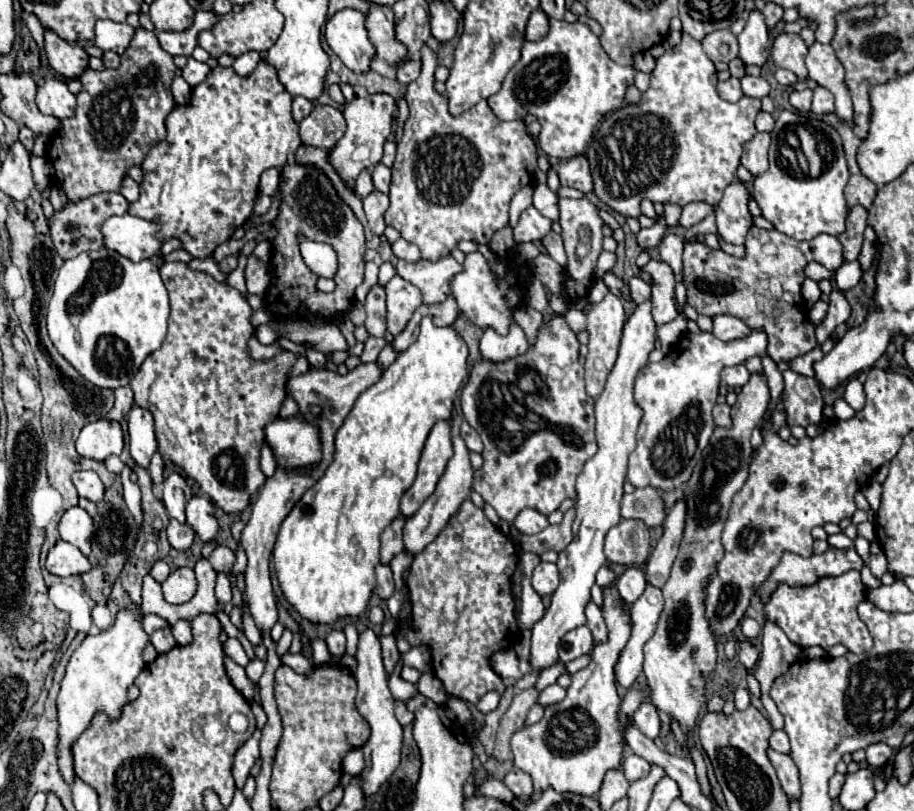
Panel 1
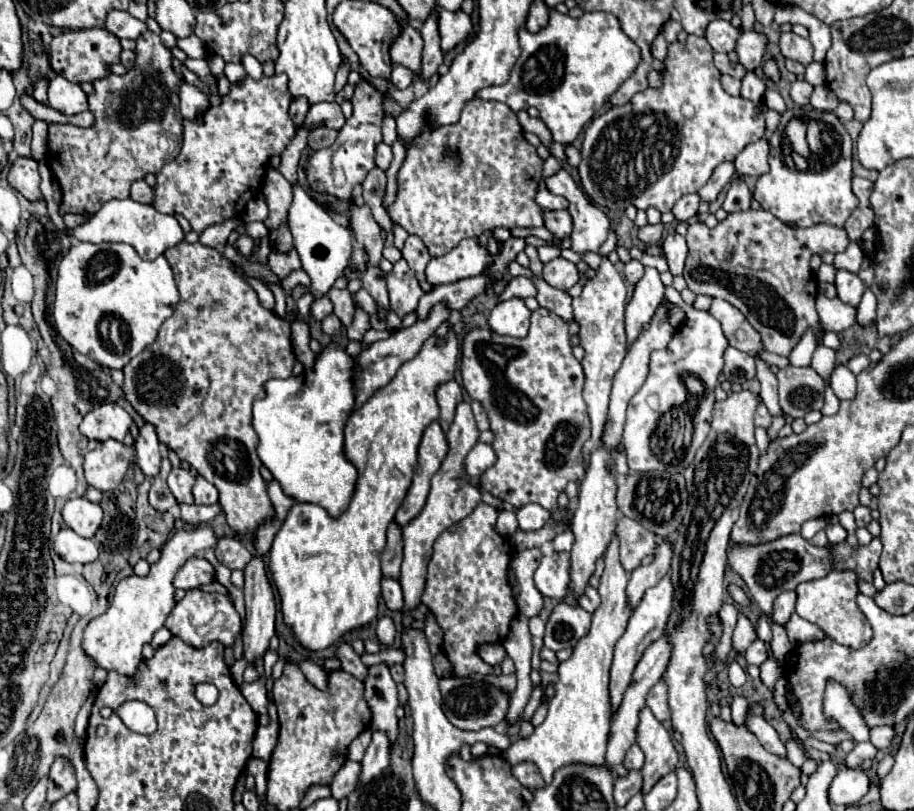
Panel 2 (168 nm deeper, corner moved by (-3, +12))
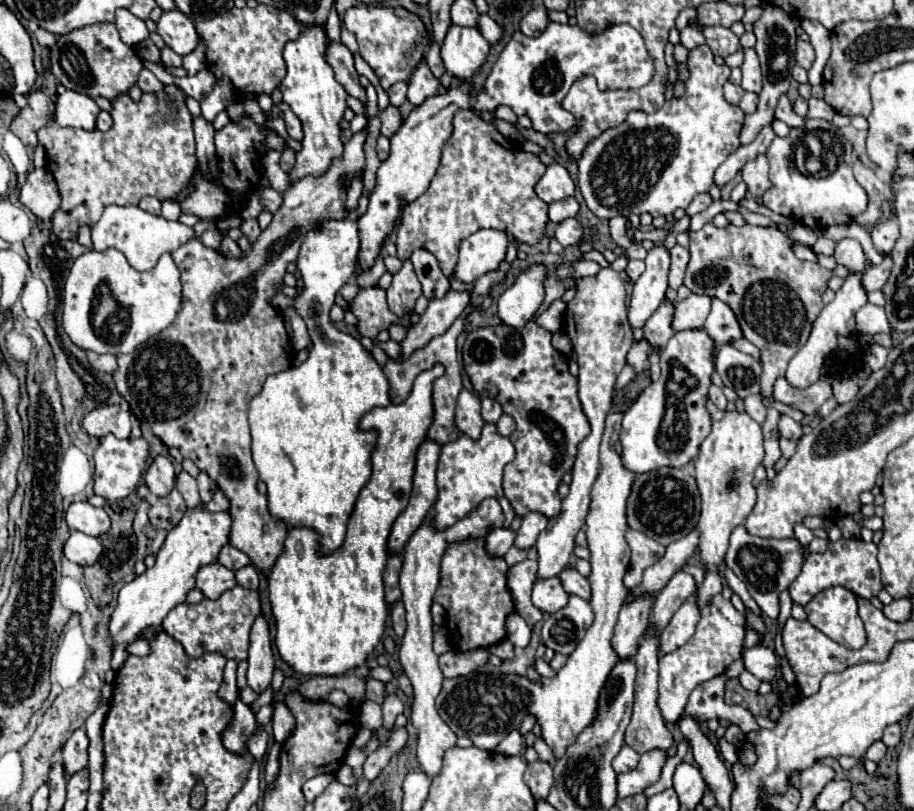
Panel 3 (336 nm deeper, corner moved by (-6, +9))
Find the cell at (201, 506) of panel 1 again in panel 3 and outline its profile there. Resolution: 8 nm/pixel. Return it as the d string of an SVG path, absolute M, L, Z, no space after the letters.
M200 471L200 475L196 477L198 479L198 489L200 489L200 497L202 497L202 503L206 505L210 499L212 499L212 495L214 495L214 491L216 491L216 483L204 473L204 471Z

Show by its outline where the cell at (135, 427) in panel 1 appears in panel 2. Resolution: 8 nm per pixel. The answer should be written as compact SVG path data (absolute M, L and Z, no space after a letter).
M143 424L135 438L135 458L145 476L157 476L161 454L159 454L159 438L153 424Z

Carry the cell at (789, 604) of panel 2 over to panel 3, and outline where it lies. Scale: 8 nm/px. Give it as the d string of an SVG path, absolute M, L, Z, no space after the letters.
M840 539L836 543L830 543L824 553L808 553L802 565L802 573L790 585L792 601L806 605L816 593L836 585L846 587L848 591L864 599L878 595L882 589L882 581L880 581L880 567L876 555L878 555L878 547L862 539Z

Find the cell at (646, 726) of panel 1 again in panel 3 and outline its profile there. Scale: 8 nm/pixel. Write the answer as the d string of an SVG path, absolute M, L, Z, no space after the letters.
M720 593L710 599L710 603L702 609L702 619L694 637L678 647L672 653L660 657L660 711L666 723L676 723L680 719L684 705L688 701L690 691L706 679L712 679L728 669L742 655L742 641L746 635L746 619L740 611L734 609L730 599L724 599Z

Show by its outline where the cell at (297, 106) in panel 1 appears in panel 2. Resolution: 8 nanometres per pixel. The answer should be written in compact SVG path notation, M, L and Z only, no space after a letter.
M301 96L301 98L295 98L295 100L291 102L289 114L291 114L291 118L293 118L293 122L295 122L297 128L303 124L303 118L305 118L307 110L309 110L309 104L307 104L307 100L303 100L303 96Z

